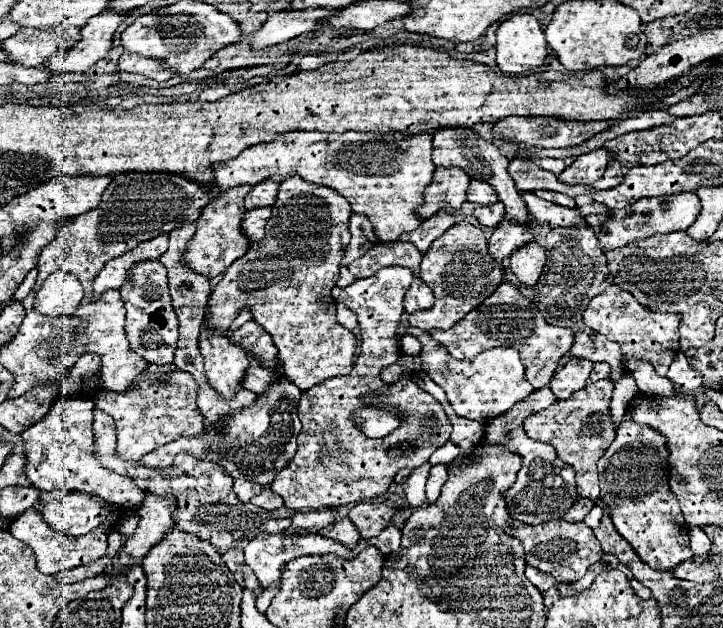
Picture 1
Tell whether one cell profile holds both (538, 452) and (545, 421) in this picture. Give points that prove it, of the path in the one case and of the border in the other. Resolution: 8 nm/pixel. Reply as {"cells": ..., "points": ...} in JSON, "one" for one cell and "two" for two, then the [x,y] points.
{"cells":"two","points":[[556,400],[550,407],[528,416],[525,419],[524,428],[531,439],[553,445],[559,460],[564,464],[570,465],[576,471],[576,492]]}

